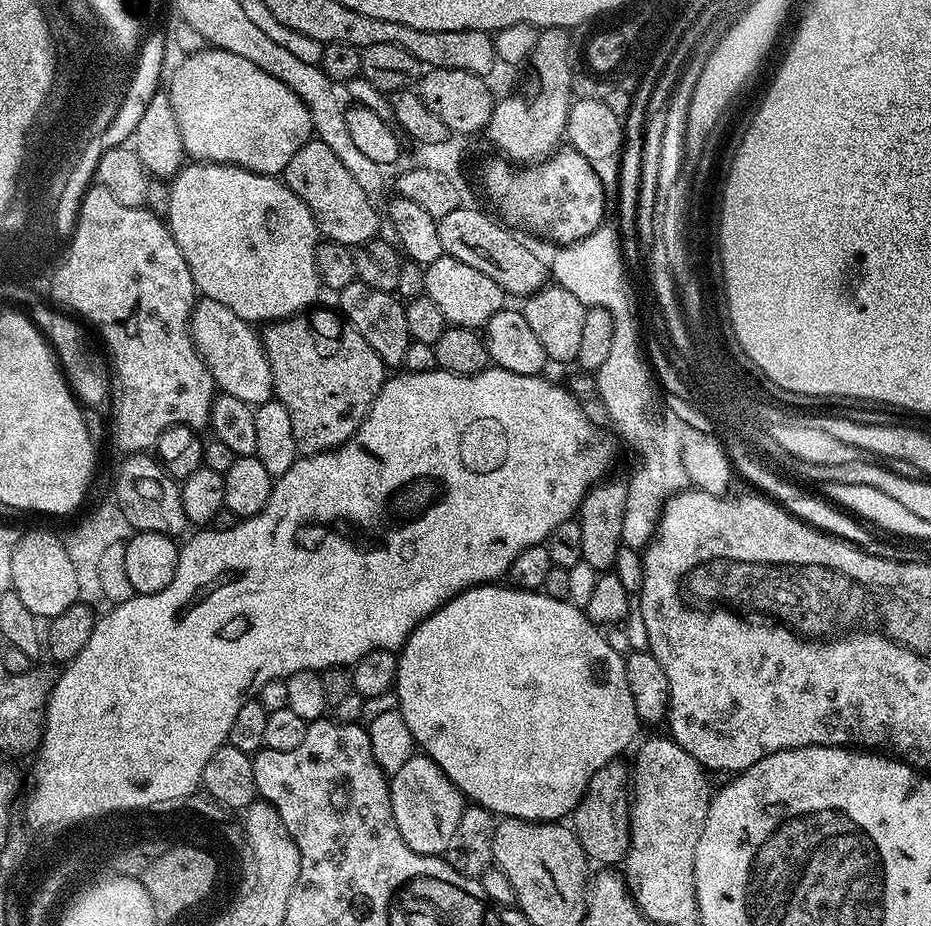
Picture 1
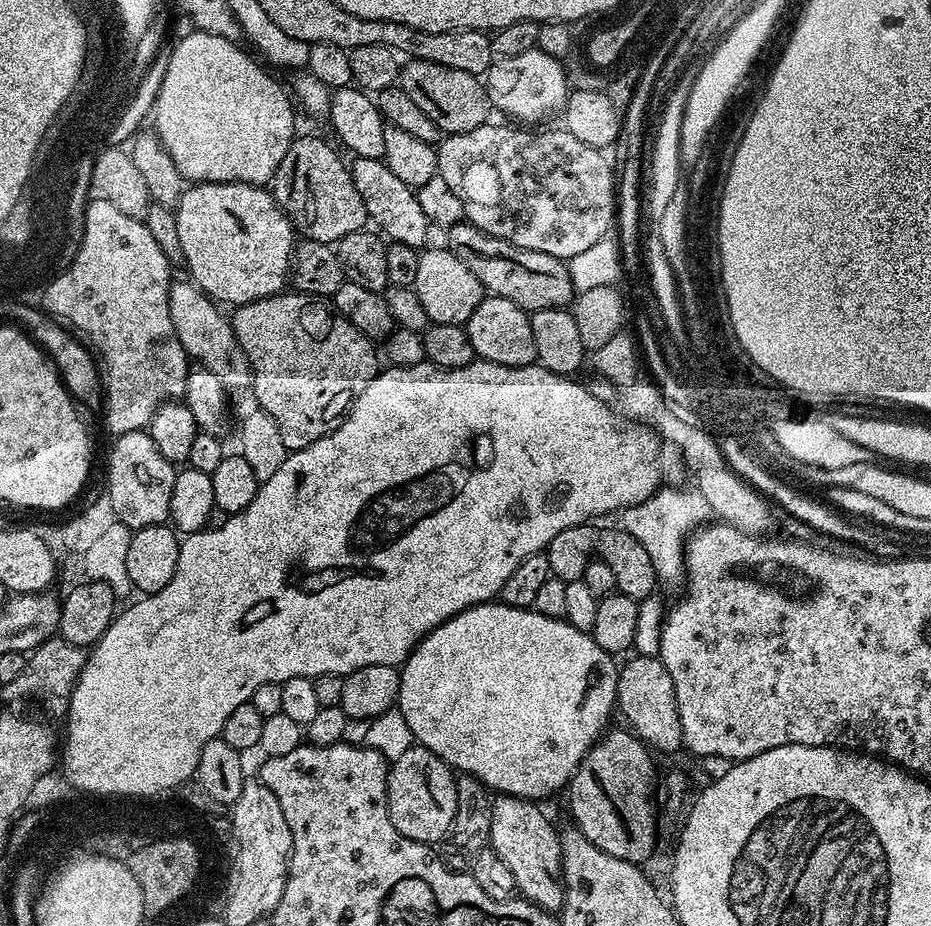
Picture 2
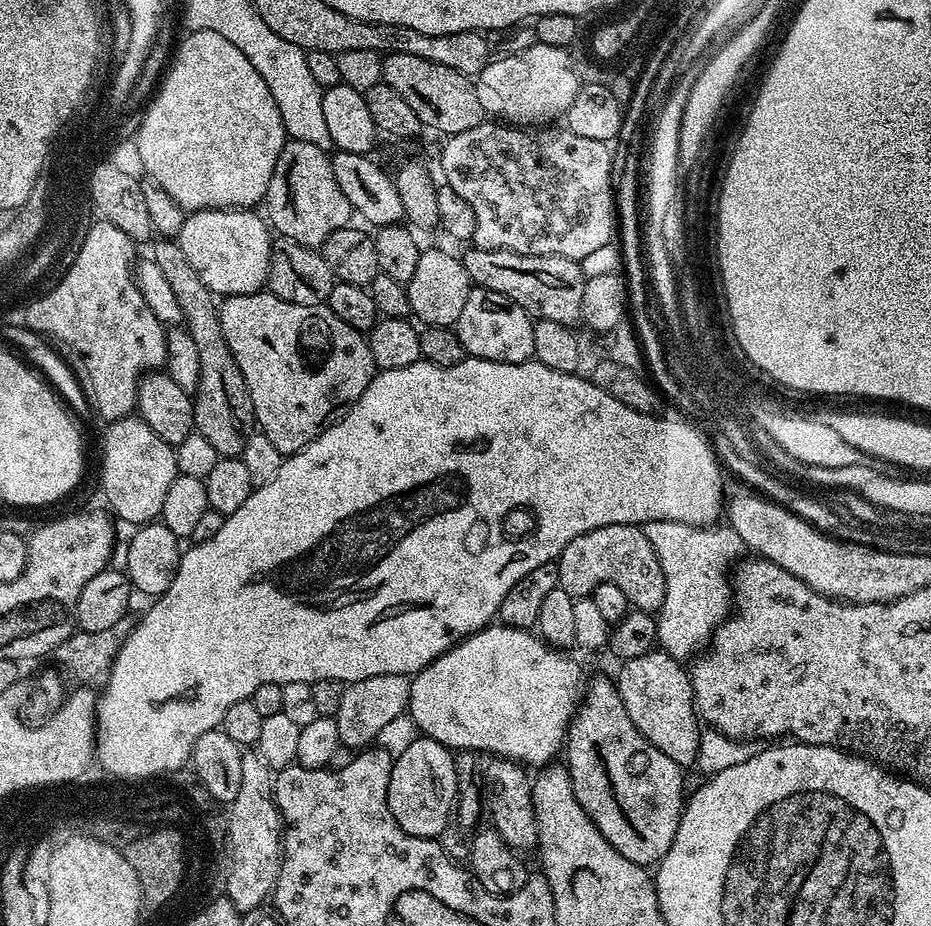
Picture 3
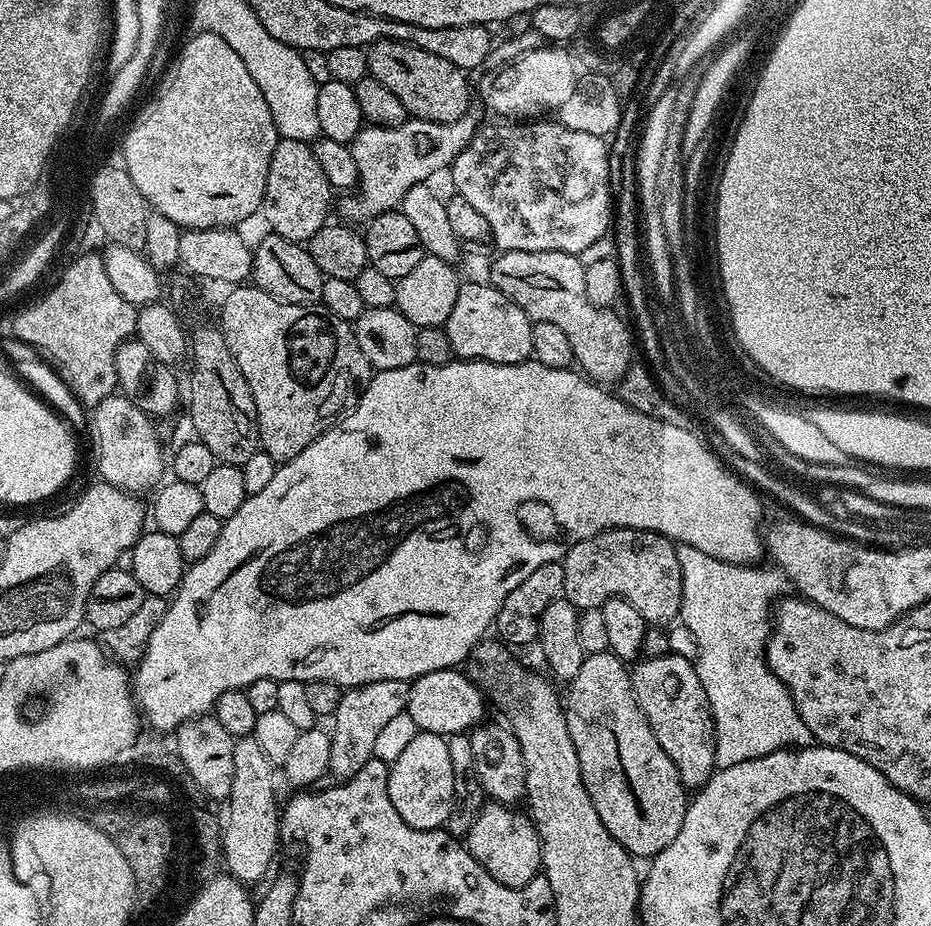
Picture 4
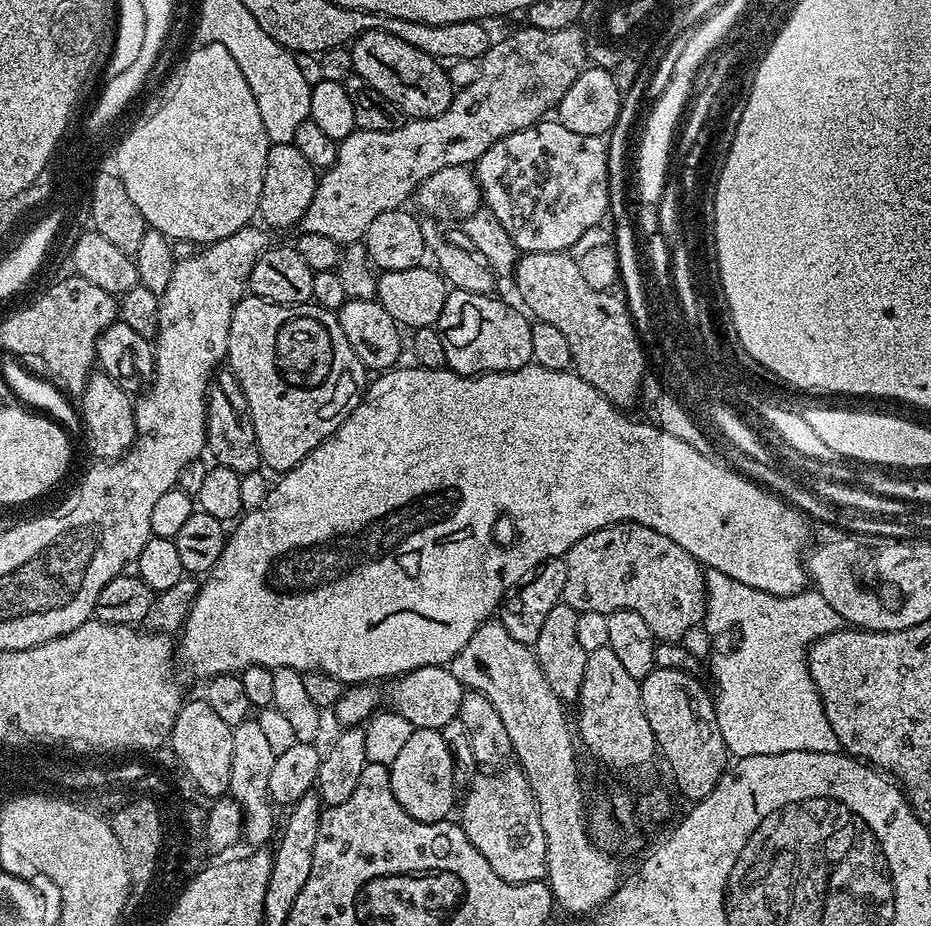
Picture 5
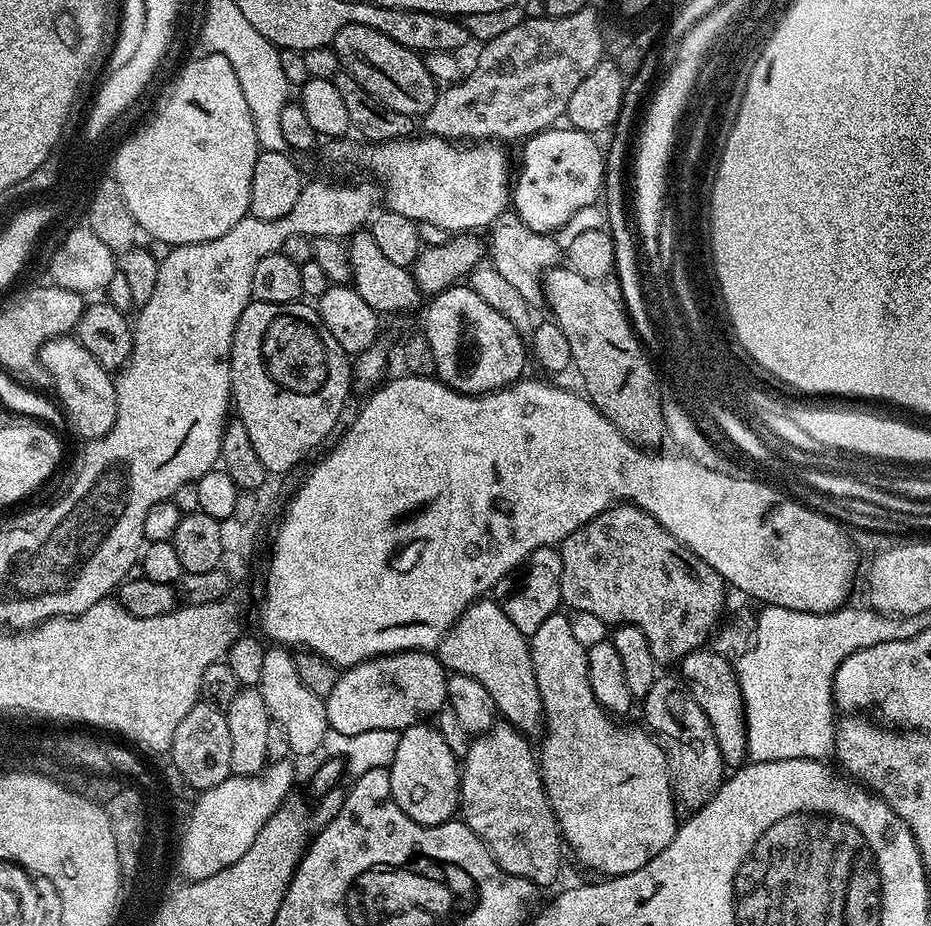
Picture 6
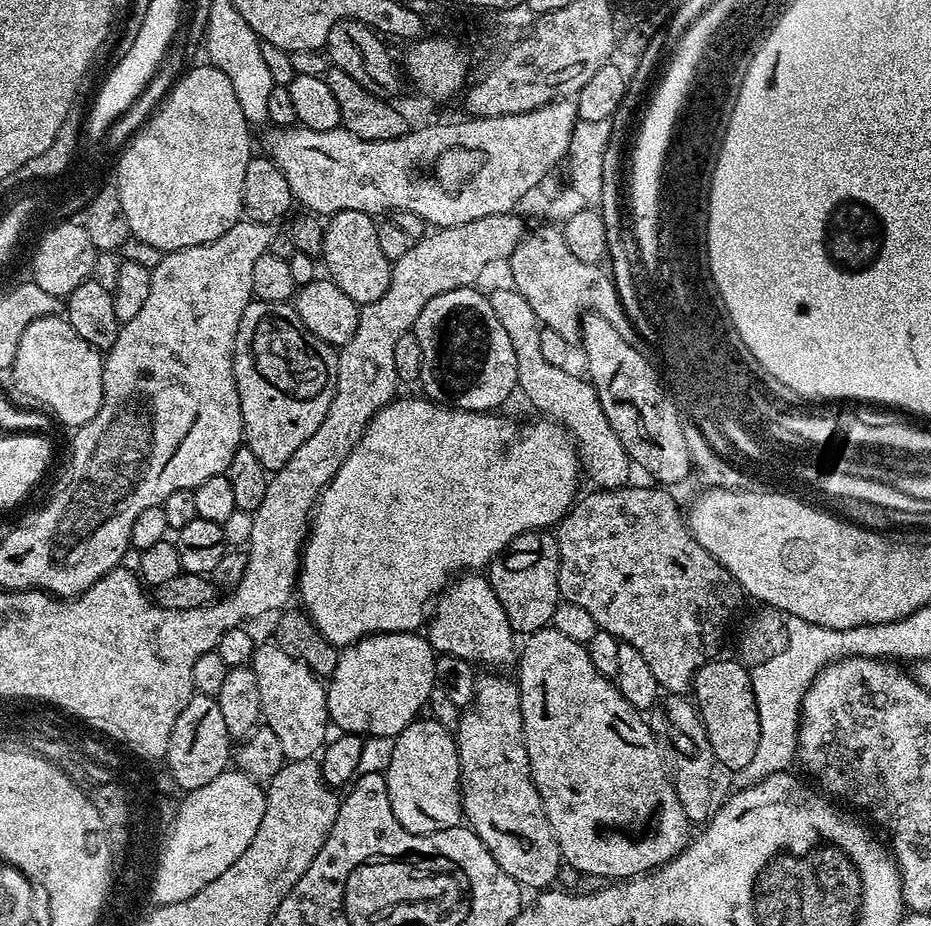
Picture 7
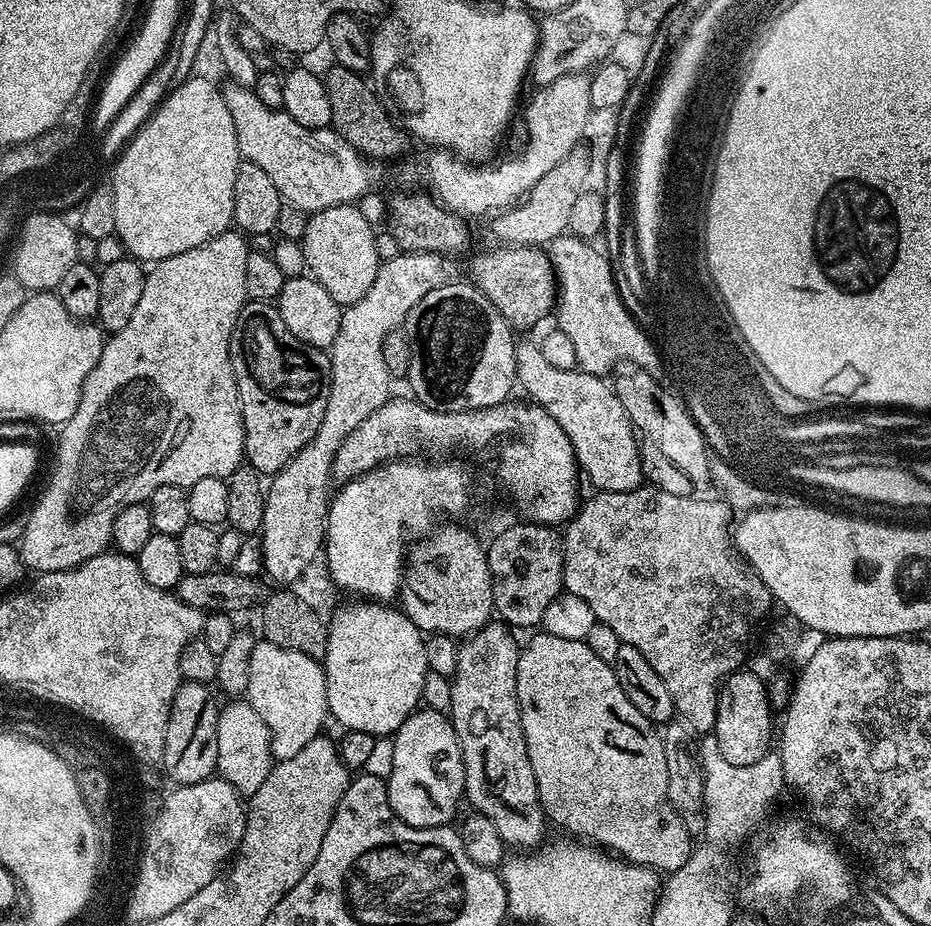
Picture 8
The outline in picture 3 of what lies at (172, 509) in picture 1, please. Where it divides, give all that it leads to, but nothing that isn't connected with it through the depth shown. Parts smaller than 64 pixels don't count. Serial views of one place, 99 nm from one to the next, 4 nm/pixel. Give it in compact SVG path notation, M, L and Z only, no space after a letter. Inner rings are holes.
M136 414L113 420L105 428L108 429L104 432L104 453L100 456L100 484L112 507L111 515L131 526L153 523L160 515L170 482L178 475L175 447L163 441Z

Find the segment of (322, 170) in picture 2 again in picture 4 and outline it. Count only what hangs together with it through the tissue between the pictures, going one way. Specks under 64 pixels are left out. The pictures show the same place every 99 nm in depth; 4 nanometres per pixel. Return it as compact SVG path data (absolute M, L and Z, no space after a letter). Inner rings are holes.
M277 139L276 149L270 158L266 178L262 216L268 219L273 233L287 240L307 242L329 223L328 207L332 204L332 183L322 174L318 158L312 153L311 143L303 140Z

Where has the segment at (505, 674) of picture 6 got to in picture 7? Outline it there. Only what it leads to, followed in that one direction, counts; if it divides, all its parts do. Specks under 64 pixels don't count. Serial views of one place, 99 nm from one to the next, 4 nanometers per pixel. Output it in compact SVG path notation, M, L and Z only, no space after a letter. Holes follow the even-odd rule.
M464 574L453 579L439 593L435 608L436 613L433 616L431 613L426 624L426 639L432 645L433 652L441 656L469 660L473 666L485 664L488 667L485 669L488 670L504 670L511 660L513 663L517 659L517 637L506 618L506 610L502 610L502 602L498 602L494 590L488 585L487 575Z

